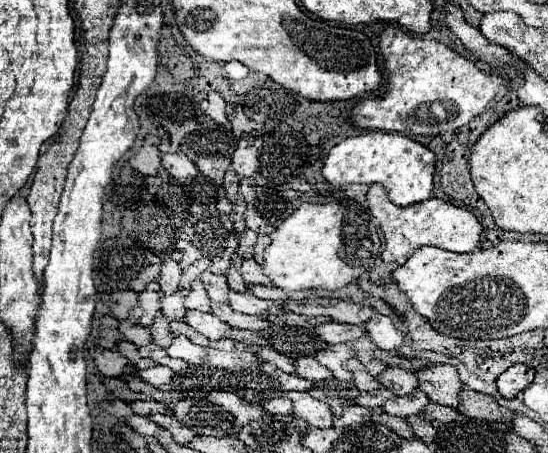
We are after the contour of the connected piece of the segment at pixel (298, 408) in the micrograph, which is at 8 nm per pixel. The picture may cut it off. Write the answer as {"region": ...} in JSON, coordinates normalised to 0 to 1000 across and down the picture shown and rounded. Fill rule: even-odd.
{"region":[[[538,861],[538,865],[524,865],[516,874],[535,883],[535,914],[542,923],[560,927],[575,945],[604,945],[608,940],[611,918],[608,918],[604,896],[597,887],[571,879],[560,861],[557,865]]]}

